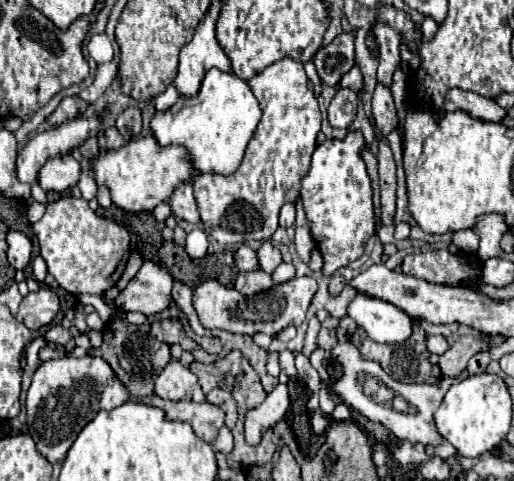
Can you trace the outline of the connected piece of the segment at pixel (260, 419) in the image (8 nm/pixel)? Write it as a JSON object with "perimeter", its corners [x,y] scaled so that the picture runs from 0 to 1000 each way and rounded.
{"perimeter":[[[543,798],[527,819],[519,819],[516,836],[481,857],[477,869],[477,915],[492,927],[504,923],[512,894],[523,894],[531,881],[551,873],[554,857],[562,848],[562,815],[554,798]]]}

